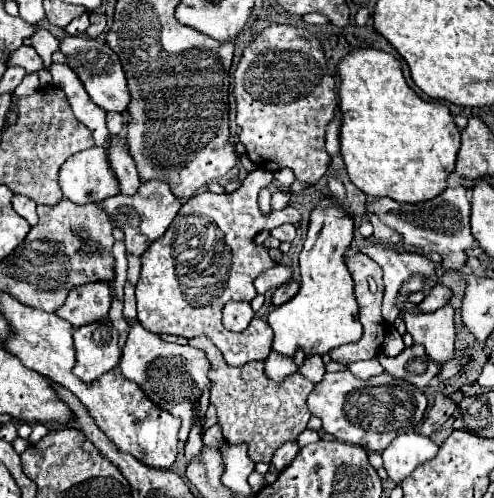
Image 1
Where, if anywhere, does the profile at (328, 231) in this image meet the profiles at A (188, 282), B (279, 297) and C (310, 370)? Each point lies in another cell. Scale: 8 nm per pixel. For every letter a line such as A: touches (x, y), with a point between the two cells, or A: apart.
A: touches (273, 333)
B: touches (291, 297)
C: touches (313, 355)

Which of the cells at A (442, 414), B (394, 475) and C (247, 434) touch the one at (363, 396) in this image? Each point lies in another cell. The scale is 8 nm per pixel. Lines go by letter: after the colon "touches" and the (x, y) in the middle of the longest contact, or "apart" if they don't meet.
A: touches (423, 415)
B: touches (395, 437)
C: touches (306, 400)

